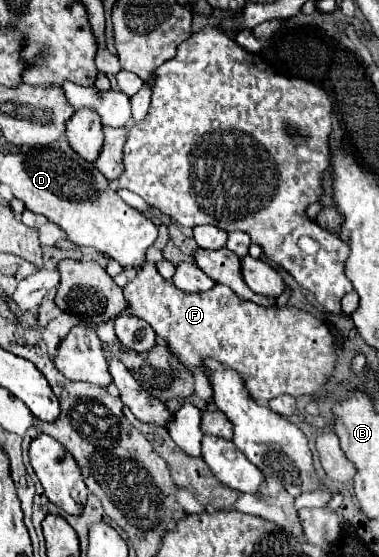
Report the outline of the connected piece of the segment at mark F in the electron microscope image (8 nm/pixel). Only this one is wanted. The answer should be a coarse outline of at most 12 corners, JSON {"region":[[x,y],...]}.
{"region":[[154,262],[124,286],[186,370],[212,358],[258,402],[316,394],[334,338],[228,286],[186,294]]}

